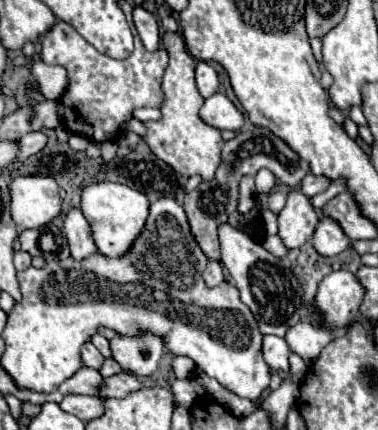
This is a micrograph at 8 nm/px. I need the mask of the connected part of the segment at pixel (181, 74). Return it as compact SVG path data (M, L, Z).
M165 32L163 34L163 46L169 52L169 66L163 76L163 92L165 92L165 104L161 108L163 118L159 122L145 122L147 124L147 138L151 152L159 156L163 162L167 162L175 172L189 178L199 174L203 182L213 180L215 170L219 168L221 160L221 148L223 138L221 132L209 124L205 124L199 118L199 108L203 106L203 96L199 94L195 86L195 64L197 60L187 52L185 40L181 34Z

